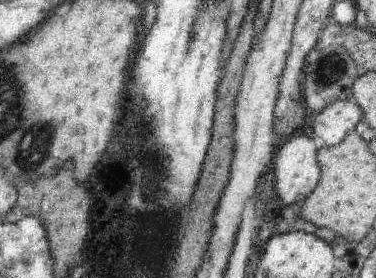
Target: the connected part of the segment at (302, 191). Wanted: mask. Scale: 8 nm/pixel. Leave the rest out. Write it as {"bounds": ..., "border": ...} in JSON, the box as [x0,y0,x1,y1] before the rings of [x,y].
{"bounds":[274,136,321,204],"border":[[[292,136],[274,158],[276,192],[283,204],[302,202],[318,184],[321,168],[316,144],[306,136]]]}

